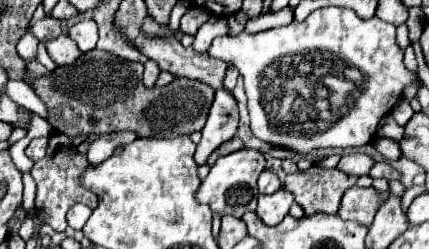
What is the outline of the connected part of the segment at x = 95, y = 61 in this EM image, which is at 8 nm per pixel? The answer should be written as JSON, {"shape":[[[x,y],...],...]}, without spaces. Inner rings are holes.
{"shape":[[[88,51],[72,65],[58,67],[34,83],[36,95],[48,107],[48,123],[56,133],[68,137],[110,131],[134,131],[142,139],[172,139],[202,131],[208,109],[214,101],[214,89],[186,77],[164,89],[146,89],[142,85],[142,63],[124,61],[112,53]]]}

